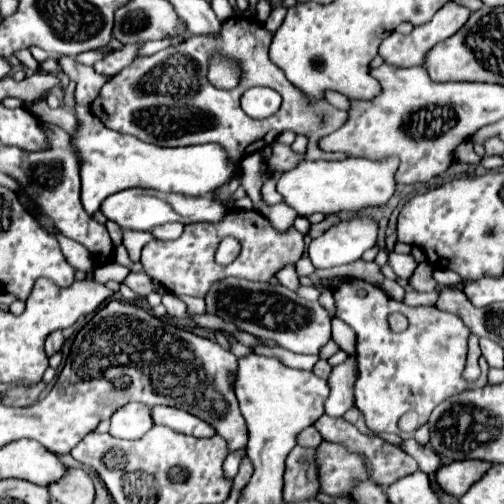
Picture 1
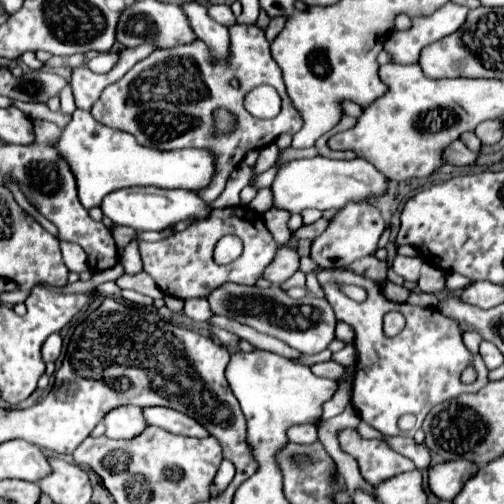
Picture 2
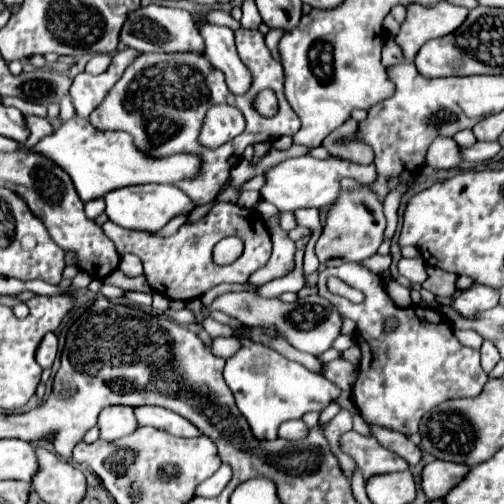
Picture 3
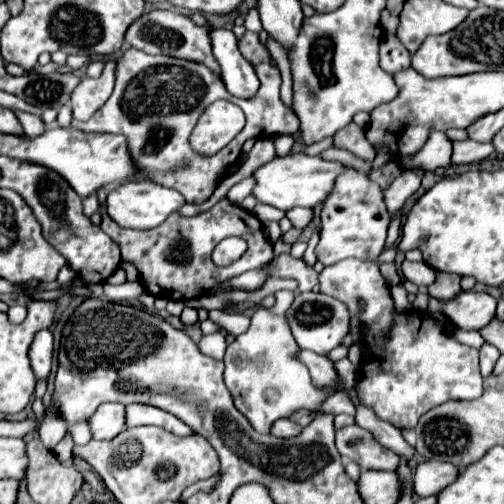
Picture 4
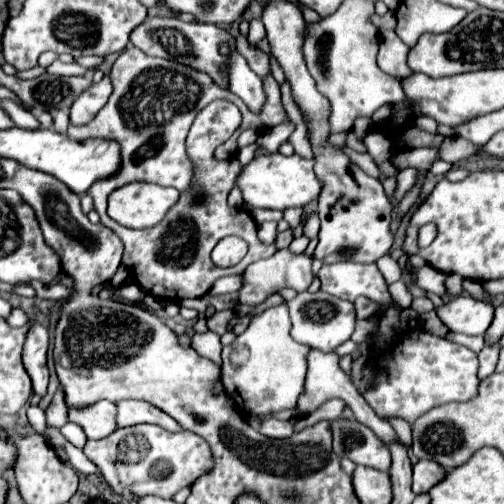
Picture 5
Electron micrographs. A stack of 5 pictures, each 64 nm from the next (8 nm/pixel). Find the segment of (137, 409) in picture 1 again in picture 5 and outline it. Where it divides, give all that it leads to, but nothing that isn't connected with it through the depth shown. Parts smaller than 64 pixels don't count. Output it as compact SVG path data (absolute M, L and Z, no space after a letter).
M100 400L90 408L70 408L68 406L68 422L78 424L88 440L100 440L116 430L116 406L108 400Z

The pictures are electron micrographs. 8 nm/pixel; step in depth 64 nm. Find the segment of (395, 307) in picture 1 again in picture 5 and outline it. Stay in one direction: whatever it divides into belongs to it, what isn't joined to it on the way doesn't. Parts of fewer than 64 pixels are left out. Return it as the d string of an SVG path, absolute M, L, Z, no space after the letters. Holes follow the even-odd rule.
M350 260L328 266L324 264L318 272L318 278L324 292L350 302L354 302L358 296L366 296L378 304L392 302L376 264L356 264ZM424 330L406 332L404 338L396 346L392 346L390 350L386 350L382 354L376 354L374 370L376 370L376 380L374 380L374 386L368 392L364 392L366 402L372 406L372 410L380 418L398 416L398 418L408 420L410 424L434 406L448 404L448 402L466 402L466 400L474 398L476 388L478 388L478 376L476 376L478 374L478 358L476 358L476 354L472 350L468 350L466 346L454 344L446 338L430 336Z

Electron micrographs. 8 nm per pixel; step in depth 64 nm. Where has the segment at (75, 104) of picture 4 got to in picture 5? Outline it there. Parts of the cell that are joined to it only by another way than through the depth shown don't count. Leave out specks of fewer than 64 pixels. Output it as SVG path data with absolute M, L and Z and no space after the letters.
M104 76L102 82L92 84L70 108L70 122L74 126L84 126L88 124L98 112L100 108L108 102L108 96L112 92L112 84L110 78Z

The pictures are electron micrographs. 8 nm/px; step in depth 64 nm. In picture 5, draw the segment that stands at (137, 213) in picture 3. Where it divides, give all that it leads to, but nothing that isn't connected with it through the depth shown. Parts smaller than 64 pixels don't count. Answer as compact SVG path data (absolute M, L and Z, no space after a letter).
M130 182L108 196L108 216L126 228L150 228L178 200L176 188L152 182Z

